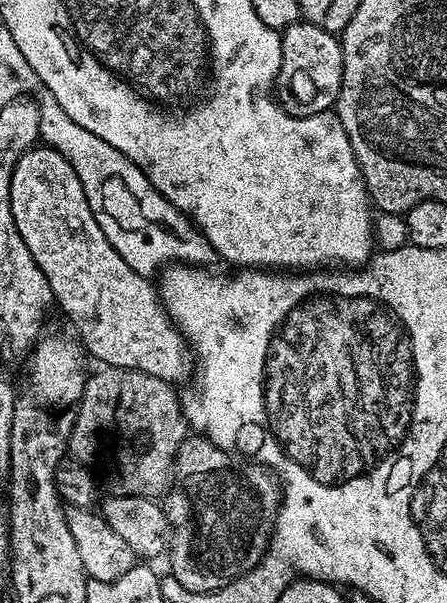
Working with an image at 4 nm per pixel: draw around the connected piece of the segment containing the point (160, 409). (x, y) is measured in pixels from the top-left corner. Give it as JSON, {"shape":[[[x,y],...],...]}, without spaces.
{"shape":[[[114,366],[108,368],[98,369],[98,374],[90,373],[85,379],[85,391],[80,398],[80,404],[77,405],[77,414],[73,431],[69,437],[68,453],[79,459],[90,470],[96,472],[102,485],[108,487],[107,490],[112,494],[117,495],[133,495],[140,498],[157,498],[164,495],[168,490],[169,484],[172,481],[173,458],[177,455],[179,444],[189,434],[189,425],[185,421],[185,416],[181,410],[180,397],[176,390],[170,383],[165,382],[161,378],[156,378],[150,374],[144,374],[138,370],[124,370],[123,368],[115,368]]]}

